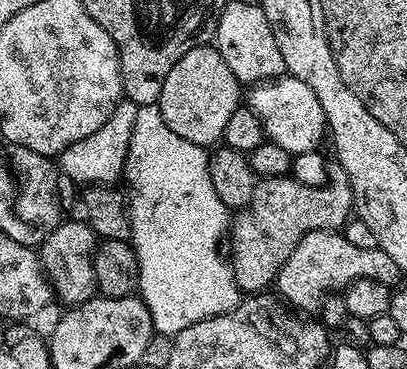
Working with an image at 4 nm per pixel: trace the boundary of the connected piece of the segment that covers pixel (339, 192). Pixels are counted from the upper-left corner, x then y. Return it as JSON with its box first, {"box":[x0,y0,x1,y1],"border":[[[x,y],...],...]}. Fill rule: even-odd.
{"box":[227,164,354,295],"border":[[[338,164],[330,168],[328,183],[319,187],[301,185],[292,176],[258,180],[249,208],[232,218],[227,234],[227,257],[242,294],[256,295],[268,290],[303,235],[316,229],[340,230],[354,209],[349,180]]]}

